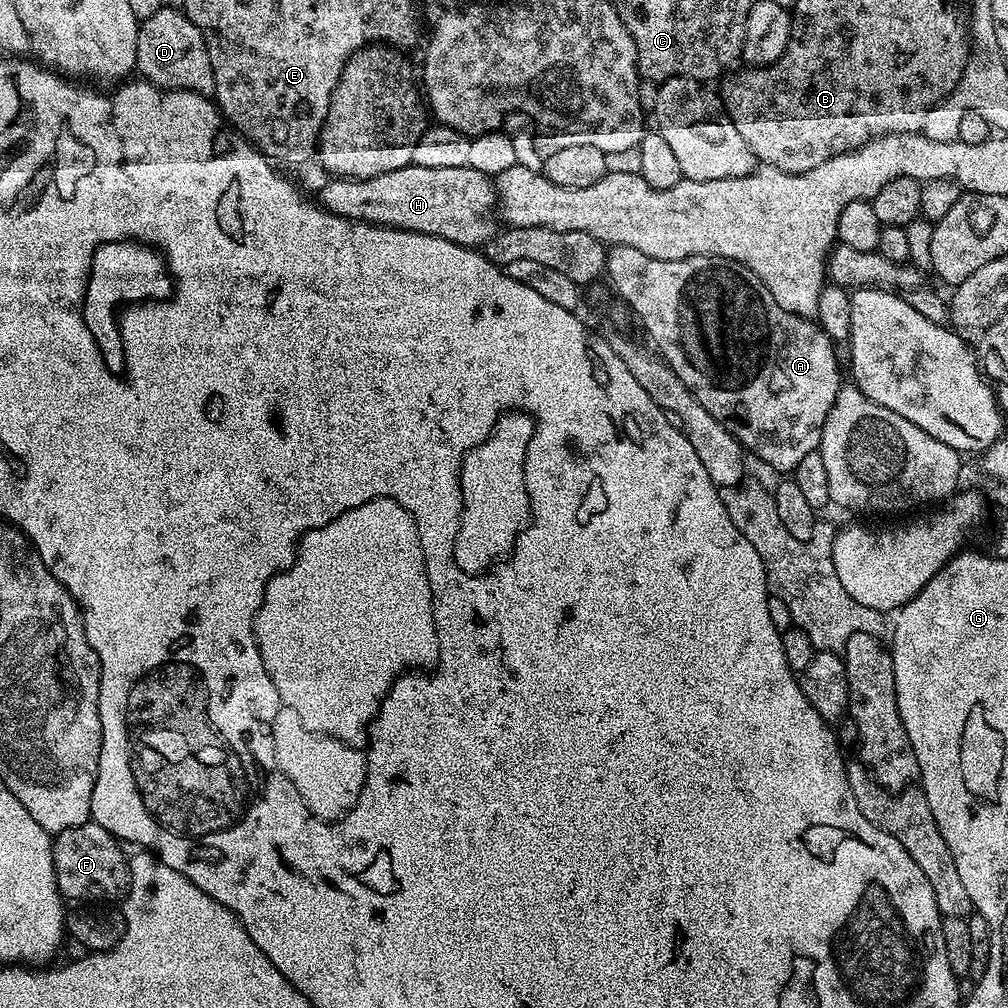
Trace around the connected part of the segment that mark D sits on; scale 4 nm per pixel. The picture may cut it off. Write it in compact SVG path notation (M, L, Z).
M179 7L163 8L140 20L136 72L160 88L185 88L187 92L212 92L214 76L206 42Z

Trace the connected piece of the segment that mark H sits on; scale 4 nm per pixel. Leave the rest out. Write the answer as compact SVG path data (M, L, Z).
M411 163L402 170L390 170L374 178L355 180L338 176L322 184L319 185L319 207L347 220L441 236L474 249L494 238L498 231L498 201L493 177L468 166L431 167Z

